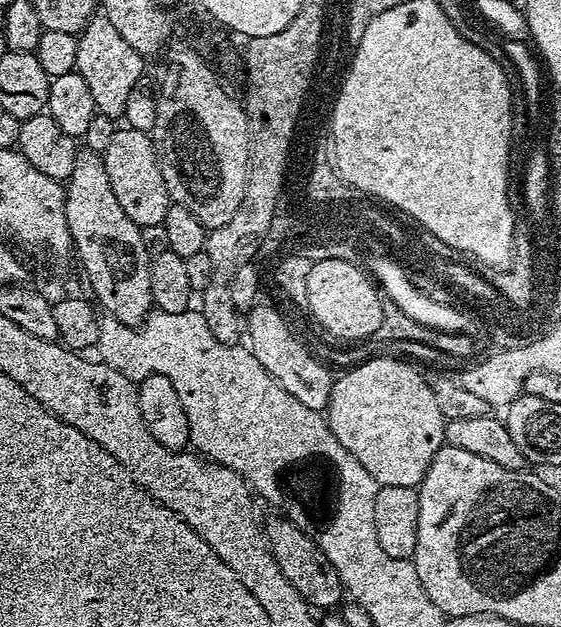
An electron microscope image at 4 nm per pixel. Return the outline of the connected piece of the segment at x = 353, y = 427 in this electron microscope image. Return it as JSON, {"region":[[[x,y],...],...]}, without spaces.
{"region":[[[369,356],[367,361],[361,361],[343,370],[344,373],[332,382],[332,394],[328,400],[326,420],[334,439],[374,475],[380,486],[416,487],[423,481],[426,471],[432,465],[434,455],[444,444],[444,427],[446,416],[440,410],[440,401],[434,390],[428,386],[428,381],[420,373],[415,364],[406,361],[396,361],[393,357]]]}

